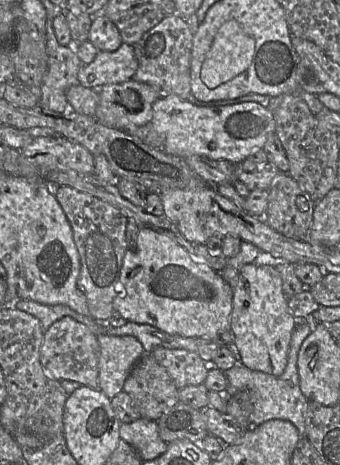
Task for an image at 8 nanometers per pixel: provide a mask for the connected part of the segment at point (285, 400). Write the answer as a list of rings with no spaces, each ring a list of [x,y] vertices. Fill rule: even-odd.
[[[297,318],[297,325],[292,333],[287,365],[280,376],[273,376],[260,371],[254,371],[244,366],[239,360],[235,365],[223,371],[227,379],[225,397],[232,397],[239,391],[250,390],[256,393],[256,402],[249,417],[250,427],[258,426],[266,421],[282,419],[291,422],[298,430],[300,438],[306,437],[304,411],[308,400],[300,389],[297,368],[298,352],[304,339],[311,333],[315,324],[298,323],[305,318]]]

